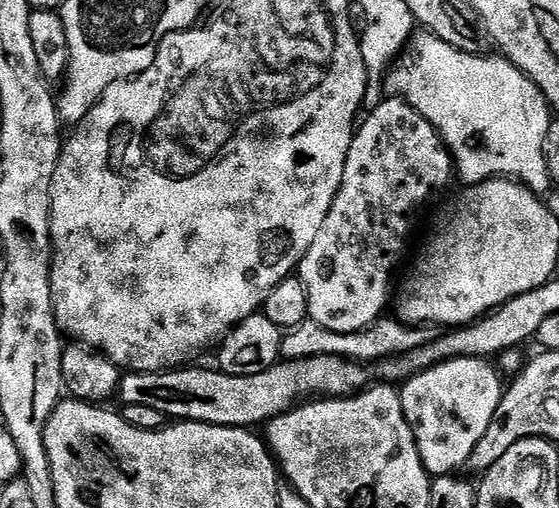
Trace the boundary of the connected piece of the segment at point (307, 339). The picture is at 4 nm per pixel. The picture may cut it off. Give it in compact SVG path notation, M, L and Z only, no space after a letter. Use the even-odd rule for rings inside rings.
M388 316L381 317L370 327L354 333L334 333L326 330L319 323L307 319L298 328L289 331L282 340L280 358L282 360L299 360L304 357L342 356L358 363L376 364L400 356L413 349L418 349L433 340L434 334L429 327L405 325L402 321Z

